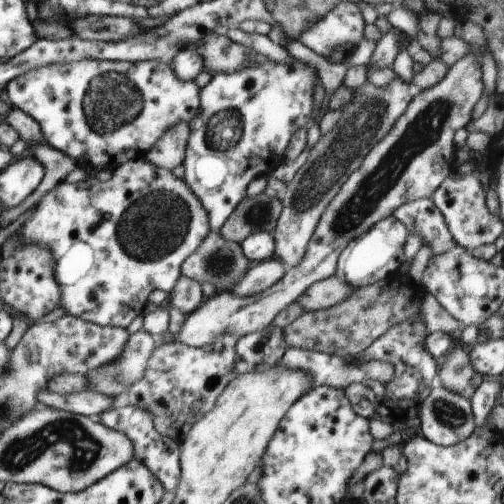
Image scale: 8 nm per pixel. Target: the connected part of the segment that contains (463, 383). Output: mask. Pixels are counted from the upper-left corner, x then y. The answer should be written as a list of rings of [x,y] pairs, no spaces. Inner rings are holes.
[[[453,342],[448,354],[439,361],[437,382],[448,391],[470,399],[483,384],[483,375],[472,367],[470,348]]]

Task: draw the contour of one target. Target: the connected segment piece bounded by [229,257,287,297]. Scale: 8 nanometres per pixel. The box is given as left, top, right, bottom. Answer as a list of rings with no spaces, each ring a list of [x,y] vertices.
[[[276,257],[252,264],[246,275],[229,293],[240,297],[261,294],[279,282],[285,276],[286,270],[285,264]]]

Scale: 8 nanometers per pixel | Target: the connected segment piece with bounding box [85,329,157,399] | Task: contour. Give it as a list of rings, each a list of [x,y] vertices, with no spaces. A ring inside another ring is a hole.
[[[143,329],[132,334],[124,344],[122,353],[113,362],[86,374],[85,391],[116,399],[144,377],[156,346],[154,338]]]

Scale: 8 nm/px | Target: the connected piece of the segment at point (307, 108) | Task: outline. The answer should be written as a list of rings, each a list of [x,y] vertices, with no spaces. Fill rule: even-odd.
[[[250,59],[246,61],[239,69],[234,73],[214,73],[212,80],[202,88],[200,92],[200,107],[198,115],[189,121],[190,137],[185,151],[185,158],[183,161],[184,177],[183,182],[187,184],[189,190],[194,194],[194,197],[198,198],[200,204],[202,204],[203,210],[207,213],[209,219],[209,230],[214,232],[220,232],[222,226],[226,223],[226,220],[232,215],[232,212],[236,209],[236,206],[247,196],[246,189],[252,180],[258,177],[267,176],[280,163],[284,163],[284,156],[286,148],[290,143],[290,140],[294,133],[300,128],[309,127],[313,122],[312,112],[314,112],[314,100],[313,93],[315,89],[315,83],[320,79],[317,76],[317,72],[314,66],[302,63],[300,60],[288,60],[286,64],[278,64],[272,60],[259,59],[258,63]]]

